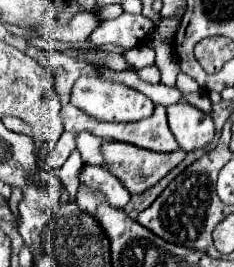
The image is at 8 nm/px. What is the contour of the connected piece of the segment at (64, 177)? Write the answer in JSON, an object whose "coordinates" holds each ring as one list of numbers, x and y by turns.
{"coordinates":[[74,151,74,153,68,157,68,161,56,171,56,177,60,179,60,183,64,185,64,189,69,192,70,201,75,200,79,186,78,176,80,175,80,171,82,171,82,167,84,167,82,157,80,157,78,151]]}

